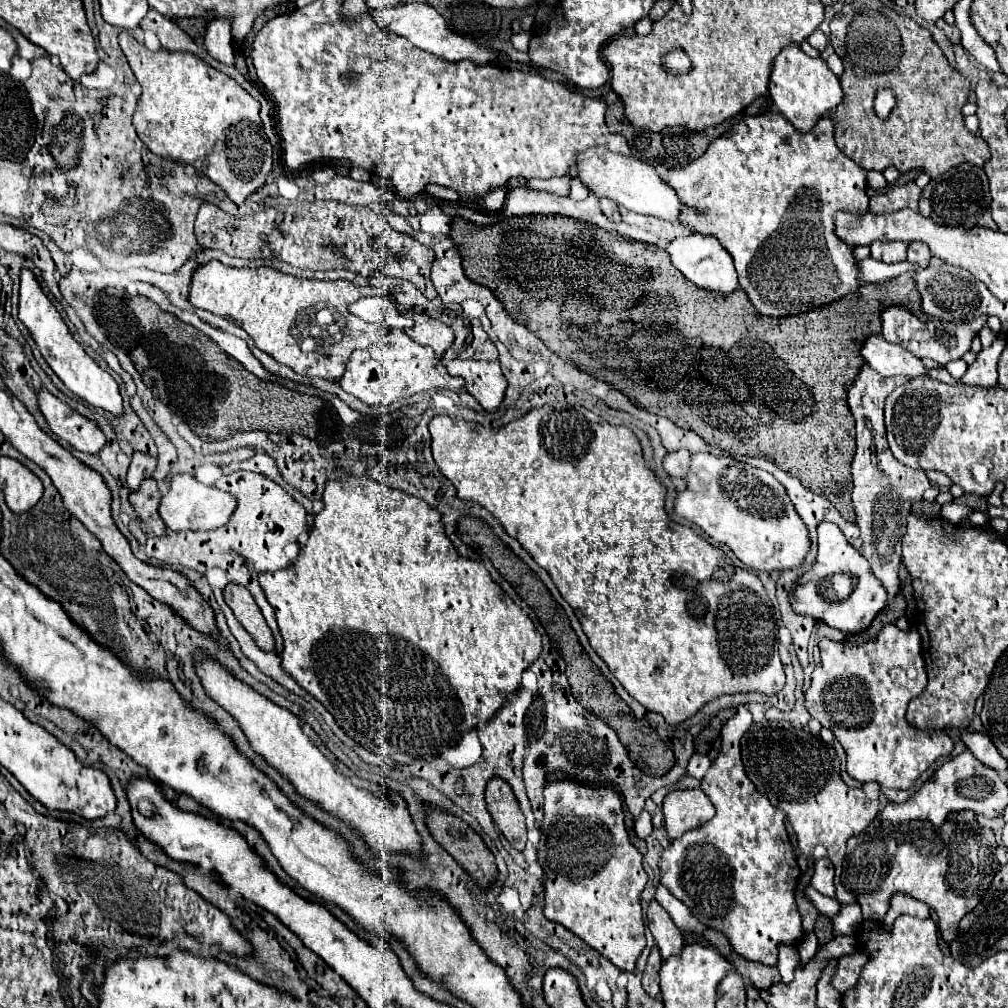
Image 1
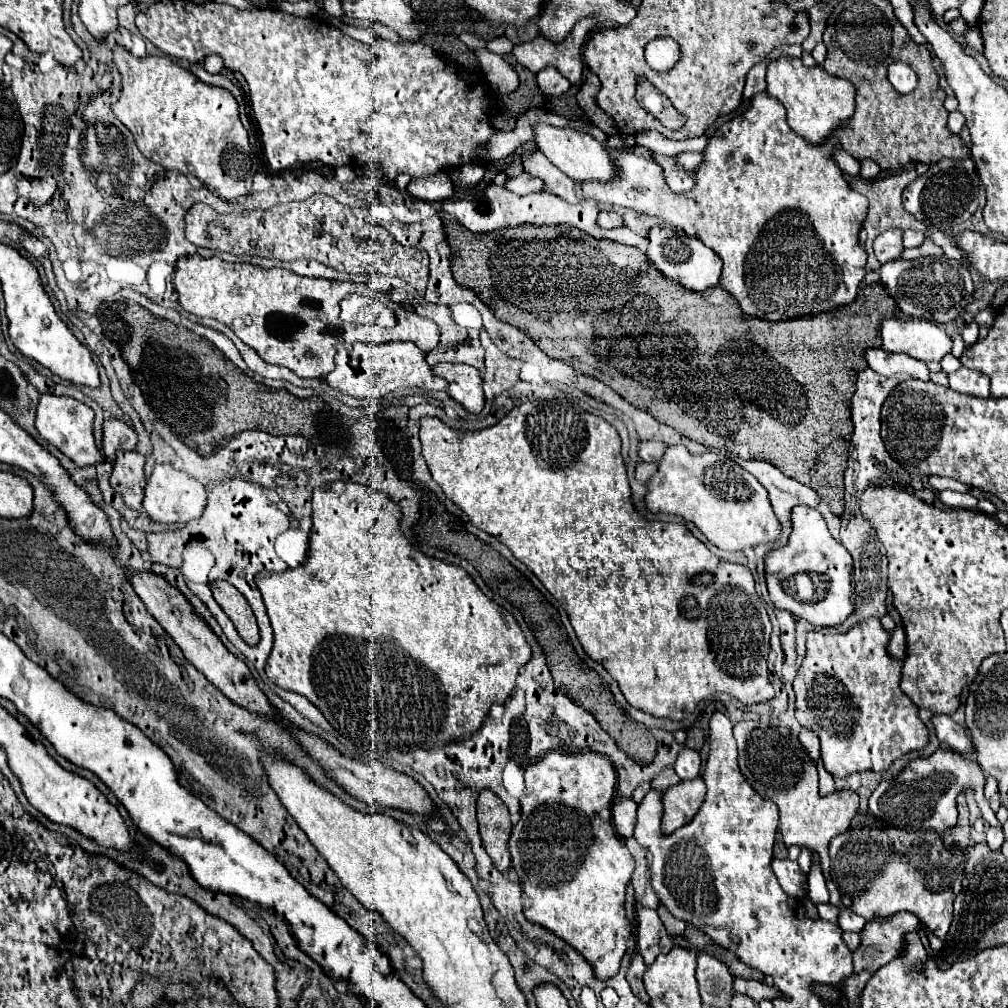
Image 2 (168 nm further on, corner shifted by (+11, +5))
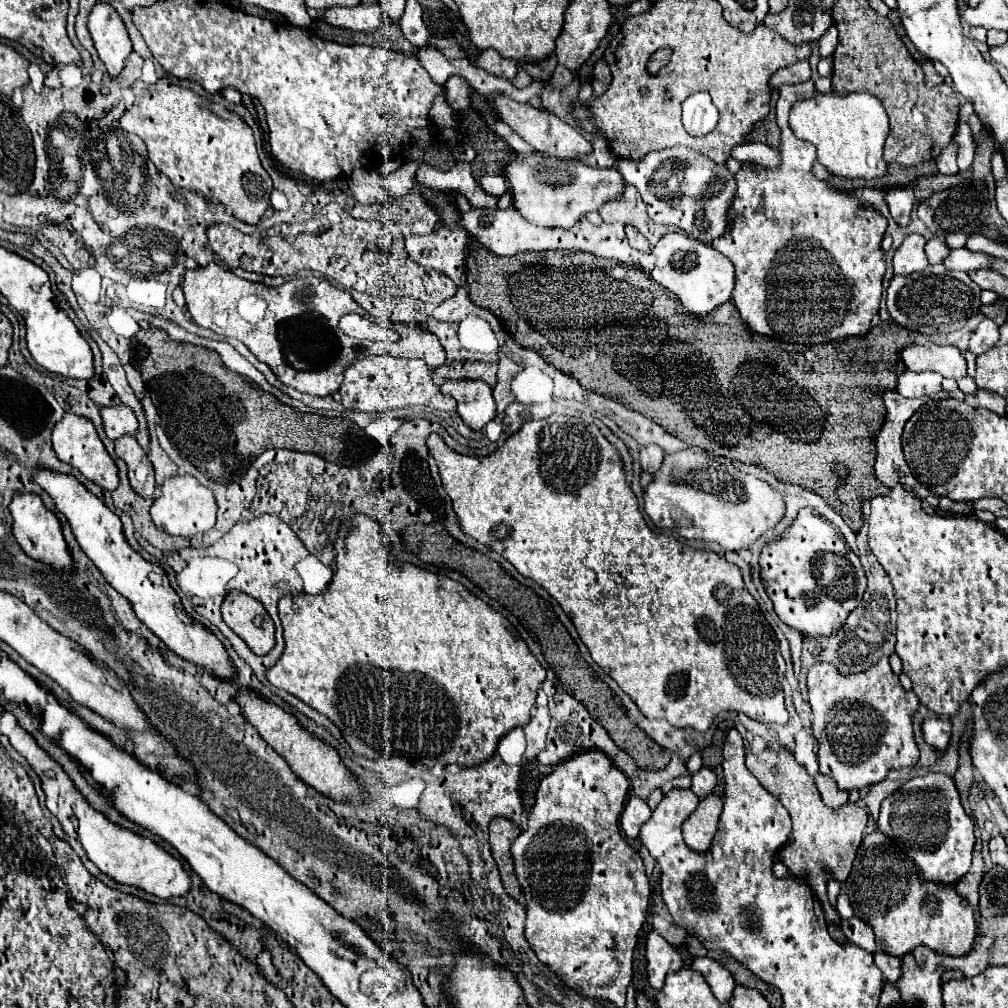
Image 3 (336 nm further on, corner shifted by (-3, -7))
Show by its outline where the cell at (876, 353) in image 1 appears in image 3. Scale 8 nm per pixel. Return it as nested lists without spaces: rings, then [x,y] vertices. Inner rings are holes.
[[[904,371],[898,375],[896,391],[907,399],[918,397],[934,397],[936,393],[942,391],[942,381],[940,373],[916,373],[916,371]]]

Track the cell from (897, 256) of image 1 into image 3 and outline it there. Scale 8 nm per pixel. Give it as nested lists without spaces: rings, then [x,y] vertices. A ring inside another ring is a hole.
[[[912,233],[902,241],[902,245],[896,249],[894,259],[892,259],[896,275],[910,275],[914,271],[928,267],[924,243],[926,243],[926,239],[918,233]]]

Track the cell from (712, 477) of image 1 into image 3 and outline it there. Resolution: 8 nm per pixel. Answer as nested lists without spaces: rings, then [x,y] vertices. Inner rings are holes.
[[[680,451],[666,455],[660,473],[654,473],[654,481],[644,491],[644,511],[652,523],[660,529],[674,531],[686,539],[716,541],[722,549],[738,551],[748,549],[760,535],[774,529],[784,517],[784,499],[762,479],[752,473],[744,473],[734,467],[732,461],[722,457],[710,457],[702,451]]]

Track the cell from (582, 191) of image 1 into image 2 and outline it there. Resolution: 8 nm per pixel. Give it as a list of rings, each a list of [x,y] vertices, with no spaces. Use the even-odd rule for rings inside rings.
[[[522,173],[518,177],[508,177],[504,187],[508,191],[514,191],[518,195],[526,195],[526,193],[532,193],[532,191],[540,191],[544,187],[544,183],[538,179],[538,177],[532,177],[530,173]]]

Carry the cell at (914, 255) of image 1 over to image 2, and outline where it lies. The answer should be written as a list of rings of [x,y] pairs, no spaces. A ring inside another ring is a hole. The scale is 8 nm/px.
[[[912,229],[904,231],[904,245],[906,247],[918,247],[924,239],[926,239],[926,235],[920,231],[912,231]]]

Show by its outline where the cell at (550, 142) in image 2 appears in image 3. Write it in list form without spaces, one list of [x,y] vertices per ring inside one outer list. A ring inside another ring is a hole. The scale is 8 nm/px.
[[[496,95],[494,97],[494,109],[500,115],[500,119],[514,131],[518,133],[524,141],[528,141],[534,149],[538,149],[544,155],[562,159],[562,161],[582,161],[584,157],[592,155],[592,145],[576,131],[572,129],[568,123],[560,121],[554,113],[548,111],[538,111],[526,103],[516,103],[506,95]]]

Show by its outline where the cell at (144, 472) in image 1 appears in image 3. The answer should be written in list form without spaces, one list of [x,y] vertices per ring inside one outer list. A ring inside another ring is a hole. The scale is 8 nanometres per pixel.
[[[126,405],[104,407],[102,419],[104,419],[104,431],[112,441],[116,441],[118,437],[124,437],[124,435],[136,435],[136,431],[138,431],[136,415]]]

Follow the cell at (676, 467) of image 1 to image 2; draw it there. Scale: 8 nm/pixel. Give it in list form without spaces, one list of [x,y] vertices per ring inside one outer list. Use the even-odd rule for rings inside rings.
[[[640,441],[640,445],[638,445],[638,457],[642,461],[654,461],[654,463],[658,463],[662,459],[666,447],[668,445],[662,443],[662,441]]]

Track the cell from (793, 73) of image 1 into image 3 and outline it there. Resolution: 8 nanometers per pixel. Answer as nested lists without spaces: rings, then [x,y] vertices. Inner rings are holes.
[[[814,91],[808,99],[798,99],[790,111],[790,129],[798,139],[810,141],[816,147],[818,161],[840,177],[864,177],[878,179],[886,175],[886,163],[882,159],[884,141],[888,137],[886,111],[872,93],[820,93]]]

